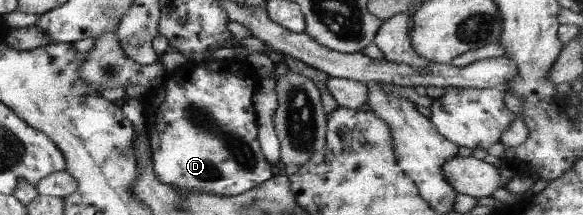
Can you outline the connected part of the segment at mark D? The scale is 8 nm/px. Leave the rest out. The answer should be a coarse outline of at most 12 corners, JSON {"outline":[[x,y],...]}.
{"outline":[[189,61],[144,97],[153,172],[236,196],[270,180],[255,77]]}

